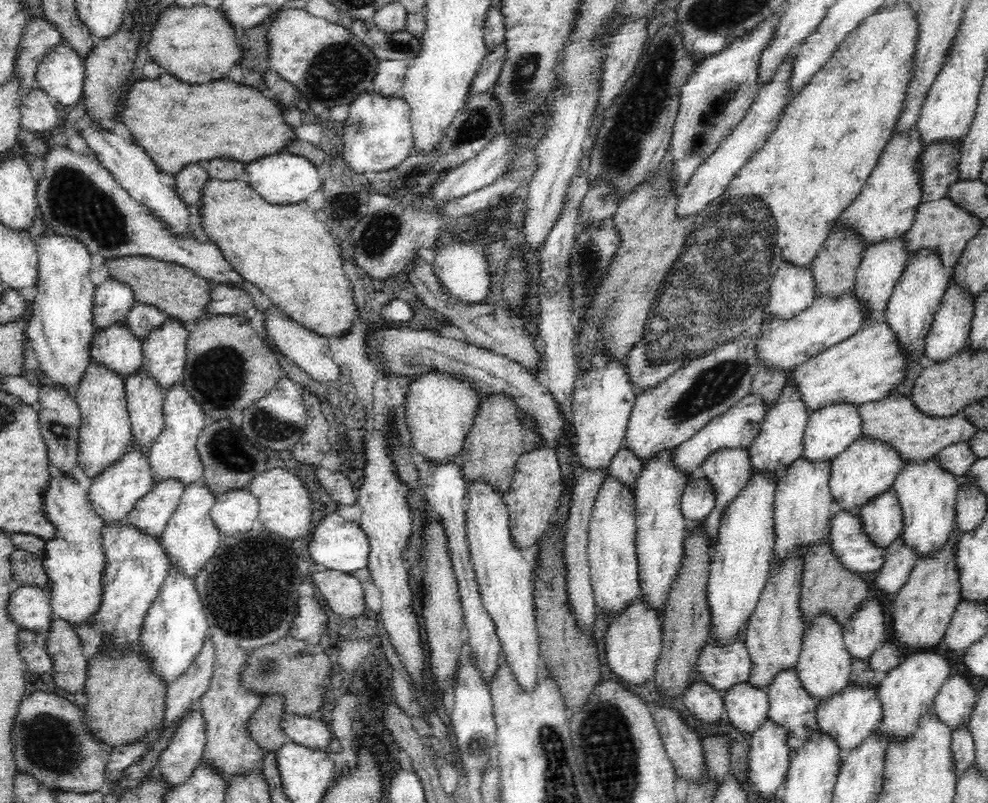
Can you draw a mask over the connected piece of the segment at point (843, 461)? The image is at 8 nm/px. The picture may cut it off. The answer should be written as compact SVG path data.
M861 433L855 441L852 441L840 454L832 460L832 472L830 476L830 490L834 499L844 510L854 513L854 506L861 506L872 495L883 493L892 488L896 475L903 467L904 459L892 443L884 441L880 437L872 437Z

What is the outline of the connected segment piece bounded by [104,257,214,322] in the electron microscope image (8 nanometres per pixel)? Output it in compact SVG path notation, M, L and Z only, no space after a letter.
M150 257L105 259L104 265L108 268L109 276L132 286L136 302L158 306L168 314L169 318L176 317L186 322L201 319L208 313L209 305L212 303L211 289L214 283L201 278L184 266Z

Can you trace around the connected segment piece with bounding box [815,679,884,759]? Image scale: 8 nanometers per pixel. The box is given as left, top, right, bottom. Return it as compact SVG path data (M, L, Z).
M850 679L844 688L830 694L816 703L815 713L817 726L824 733L830 733L836 737L842 750L842 759L848 755L848 751L858 746L858 743L876 726L884 714L884 705L880 700L879 685L875 683L861 683Z

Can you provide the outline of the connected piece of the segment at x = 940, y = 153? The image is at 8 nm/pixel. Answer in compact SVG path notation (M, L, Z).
M944 137L927 145L922 158L922 202L948 196L952 185L960 181L962 144L963 139Z

